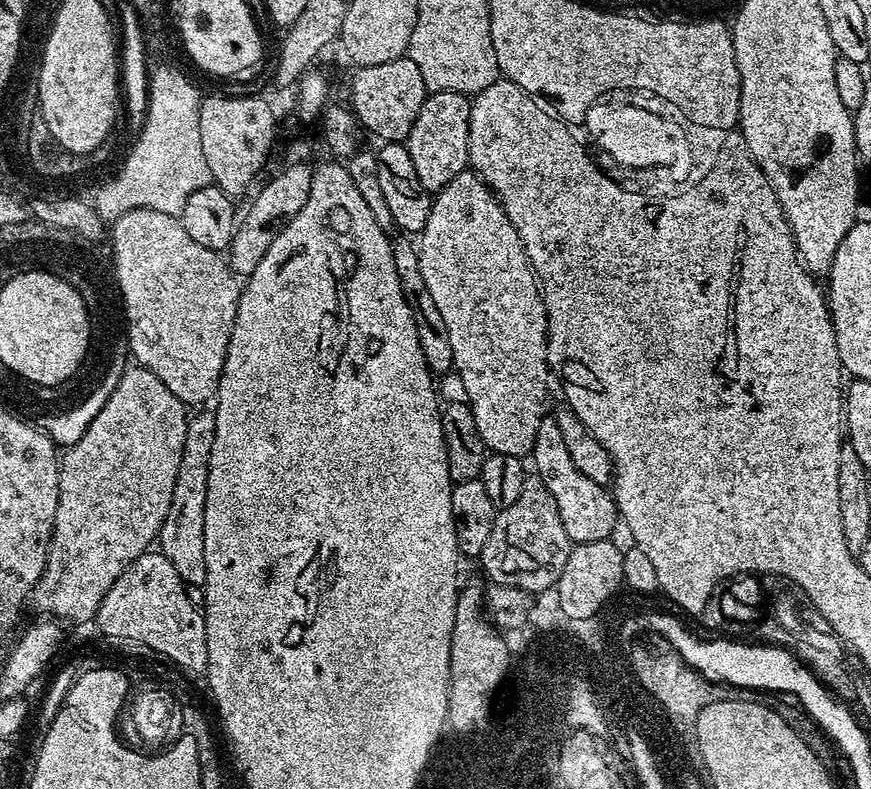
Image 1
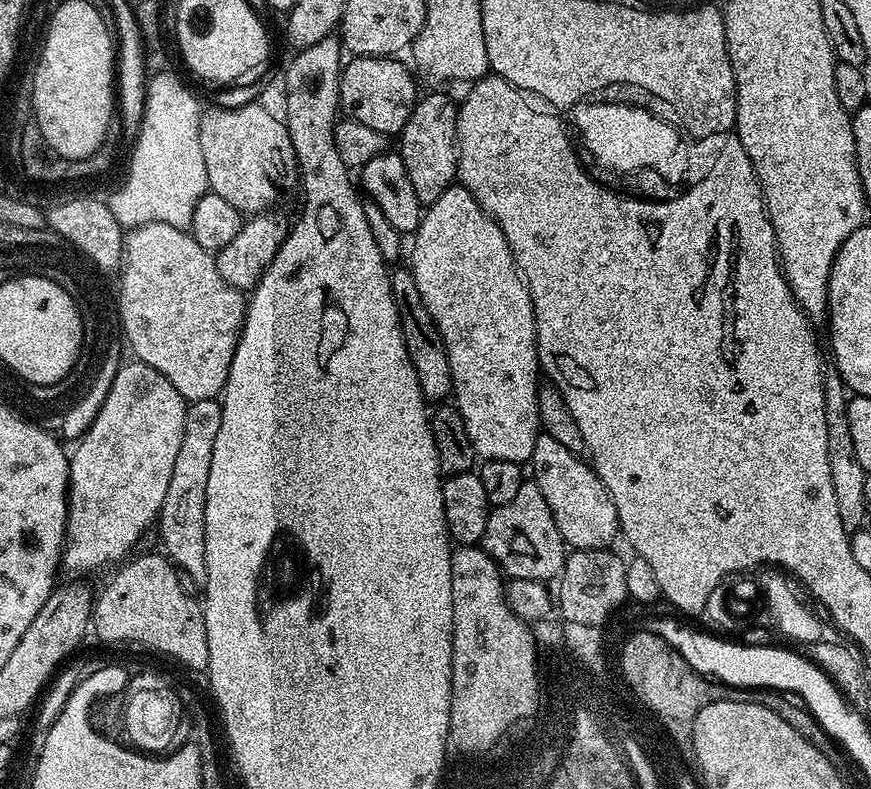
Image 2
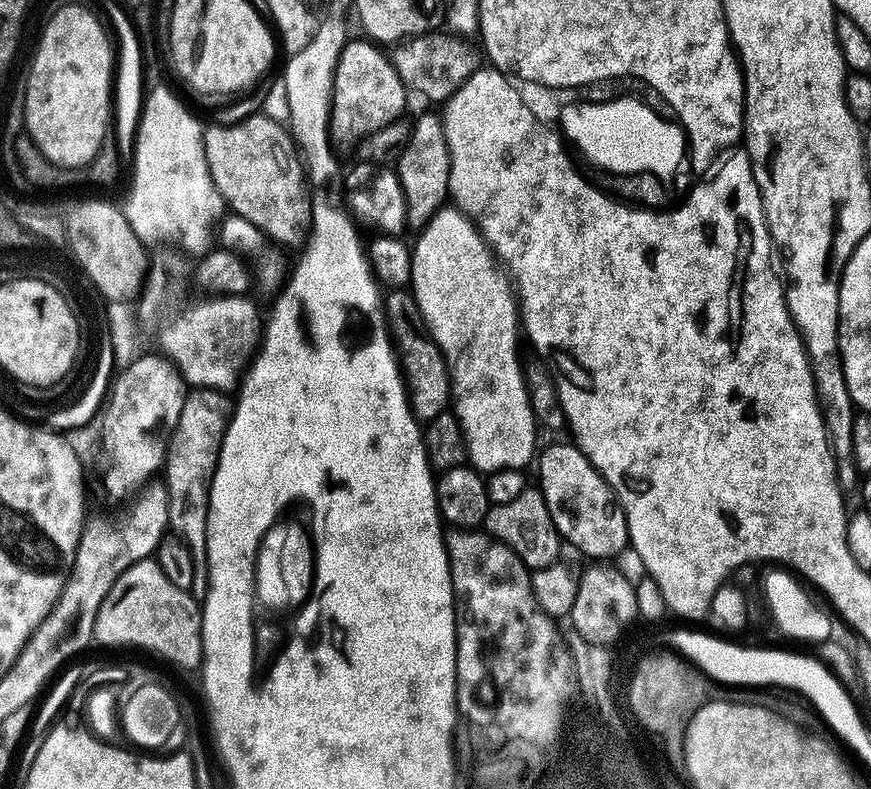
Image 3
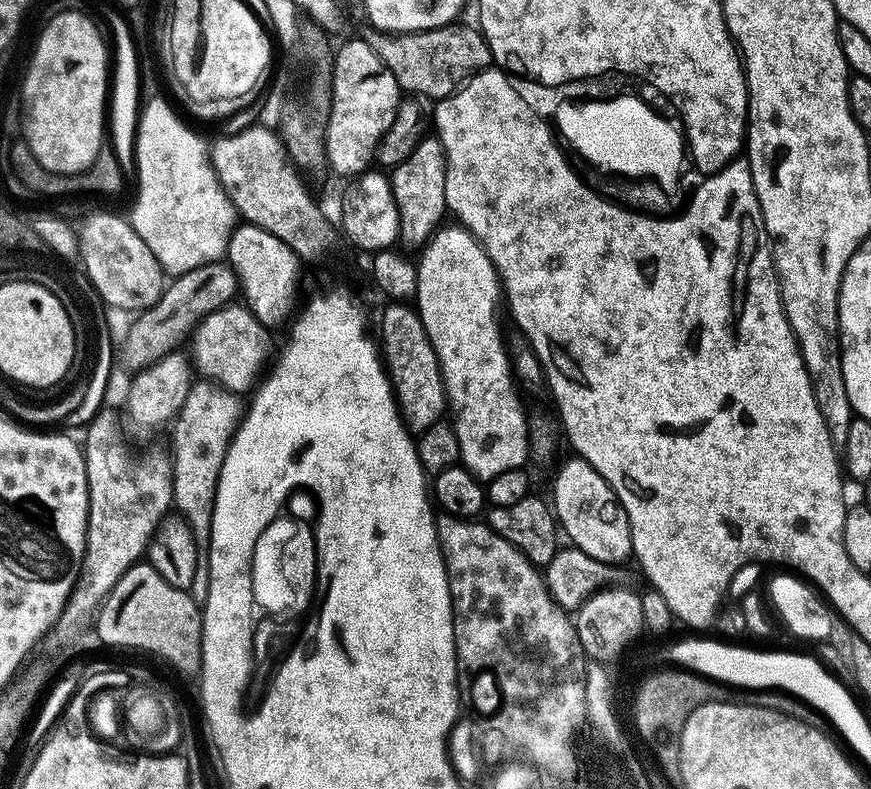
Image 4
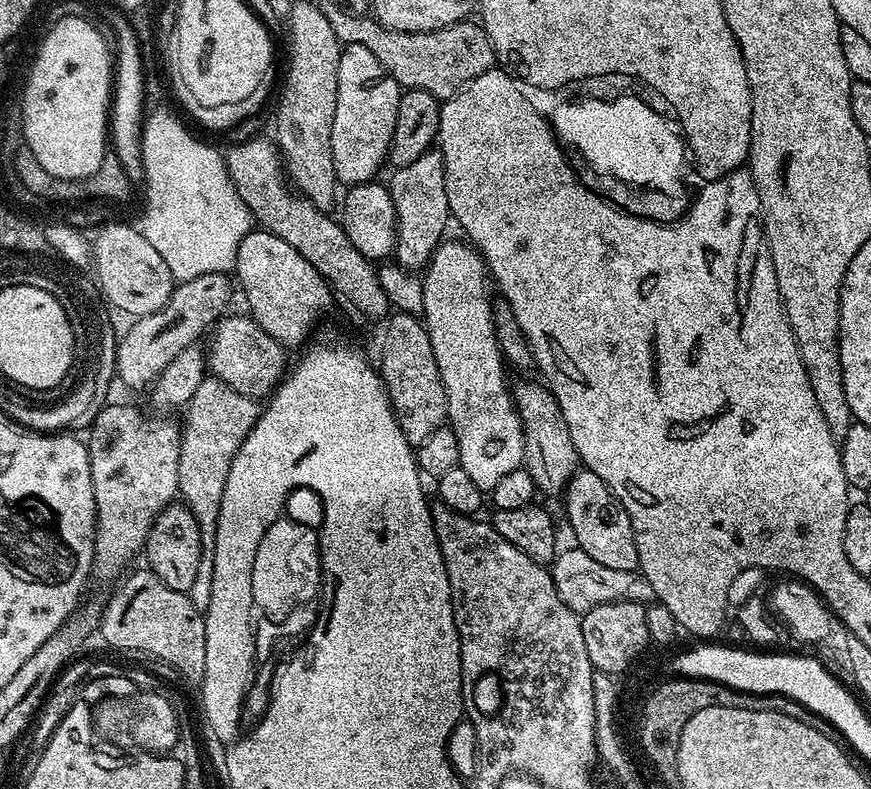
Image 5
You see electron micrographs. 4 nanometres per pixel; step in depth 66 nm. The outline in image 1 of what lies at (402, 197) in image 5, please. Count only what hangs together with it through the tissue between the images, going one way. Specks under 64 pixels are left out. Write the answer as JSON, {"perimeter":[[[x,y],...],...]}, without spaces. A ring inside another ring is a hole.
{"perimeter":[[[428,92],[424,97],[422,110],[418,110],[414,126],[410,126],[406,147],[410,158],[414,158],[414,174],[418,174],[418,182],[422,182],[429,194],[441,192],[446,185],[454,182],[454,178],[458,178],[458,174],[462,174],[469,167],[468,127],[471,109],[472,100],[463,92]]]}

